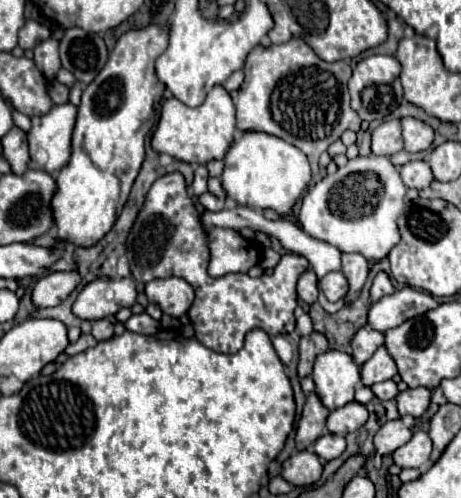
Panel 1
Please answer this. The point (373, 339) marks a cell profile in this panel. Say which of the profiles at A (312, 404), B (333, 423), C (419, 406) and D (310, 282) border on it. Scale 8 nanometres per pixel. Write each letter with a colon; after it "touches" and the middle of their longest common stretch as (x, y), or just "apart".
A: apart
B: apart
C: apart
D: apart

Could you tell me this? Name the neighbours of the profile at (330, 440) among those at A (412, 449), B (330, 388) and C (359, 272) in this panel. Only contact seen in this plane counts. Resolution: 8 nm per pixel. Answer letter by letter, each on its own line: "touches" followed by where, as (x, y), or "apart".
A: apart
B: apart
C: apart

